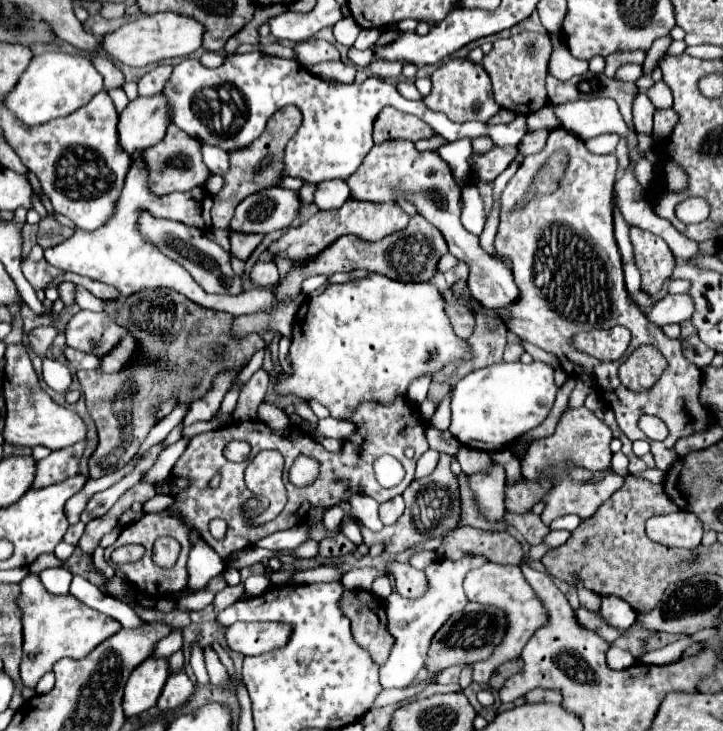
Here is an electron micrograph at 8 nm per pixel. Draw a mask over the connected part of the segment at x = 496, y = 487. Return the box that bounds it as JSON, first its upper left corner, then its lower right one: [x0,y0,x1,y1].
[470,464,506,520]

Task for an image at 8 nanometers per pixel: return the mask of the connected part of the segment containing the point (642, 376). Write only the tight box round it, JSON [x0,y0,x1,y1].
[618,344,668,392]

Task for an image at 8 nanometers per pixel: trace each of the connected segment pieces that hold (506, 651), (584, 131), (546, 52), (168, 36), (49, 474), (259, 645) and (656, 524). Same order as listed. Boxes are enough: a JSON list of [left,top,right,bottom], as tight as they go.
[[464,564,546,684],[556,98,636,158],[482,32,552,114],[100,12,204,68],[32,442,84,488],[226,622,290,656],[646,510,702,550]]

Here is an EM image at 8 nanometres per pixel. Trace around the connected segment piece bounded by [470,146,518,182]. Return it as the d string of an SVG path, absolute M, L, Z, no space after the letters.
M494 146L490 152L486 152L482 156L472 154L470 162L476 166L476 170L480 174L480 180L492 182L500 172L504 172L508 168L510 160L514 160L516 154L518 154L516 148L498 148L498 146Z

